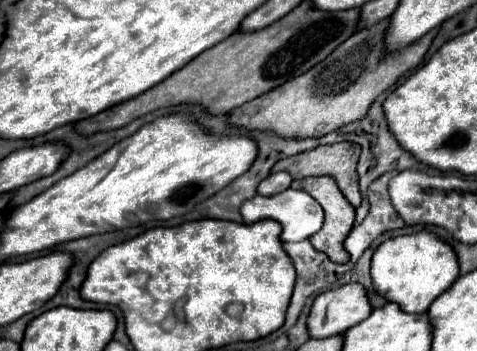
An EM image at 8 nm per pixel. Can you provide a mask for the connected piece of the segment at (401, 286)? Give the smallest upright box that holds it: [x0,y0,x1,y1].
[372,230,460,312]

